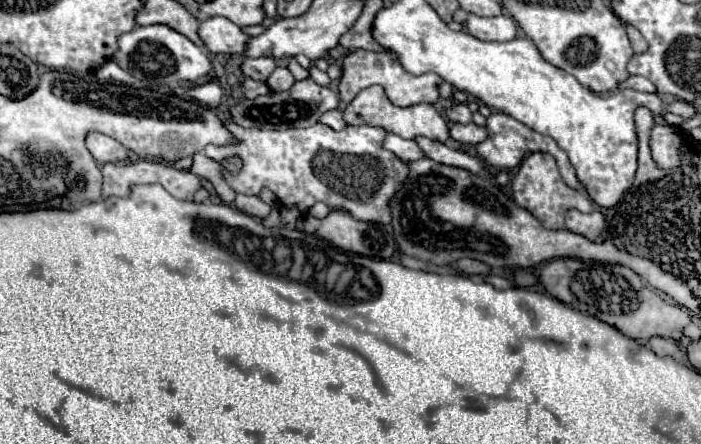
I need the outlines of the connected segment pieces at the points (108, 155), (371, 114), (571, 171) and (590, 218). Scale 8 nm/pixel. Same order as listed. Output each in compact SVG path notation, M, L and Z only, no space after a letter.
M91 132L87 136L87 148L95 156L95 160L101 164L109 164L109 162L115 164L115 162L127 160L127 150L117 140L99 132Z
M371 86L371 88L359 92L349 102L349 106L343 110L343 120L349 126L361 126L361 124L379 126L379 128L383 128L387 132L393 132L393 134L401 136L401 138L425 136L425 138L439 140L439 142L445 142L449 138L449 126L441 118L441 114L433 108L433 104L415 104L415 106L409 106L409 108L399 108L399 106L389 102L389 98L385 96L381 86Z
M493 112L493 114L487 118L487 132L489 132L487 140L475 146L477 154L485 160L487 166L495 166L495 168L515 168L515 166L521 164L521 160L523 160L525 156L529 156L529 152L547 152L547 154L551 154L551 156L557 160L557 168L559 168L559 172L561 172L565 184L571 186L571 188L583 188L581 182L579 182L577 176L575 176L575 168L571 166L567 154L557 146L557 142L555 142L553 138L543 136L543 134L537 134L535 130L531 130L531 128L525 126L523 122L511 118L511 116L503 114L503 112Z
M569 210L565 214L565 228L569 232L581 234L581 236L585 236L589 240L595 240L603 232L603 226L605 226L605 220L603 220L601 212L583 214L579 210Z

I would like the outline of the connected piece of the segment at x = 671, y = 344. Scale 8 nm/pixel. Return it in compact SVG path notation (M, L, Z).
M651 338L647 342L647 346L657 354L657 356L671 356L675 358L677 362L683 362L685 360L685 354L679 350L679 346L675 344L675 340L669 340L669 338Z

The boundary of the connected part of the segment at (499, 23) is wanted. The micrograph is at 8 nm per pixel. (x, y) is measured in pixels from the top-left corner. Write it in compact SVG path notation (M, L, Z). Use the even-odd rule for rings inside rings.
M469 14L467 18L467 32L479 40L497 40L507 42L517 36L517 24L511 16L477 16Z

